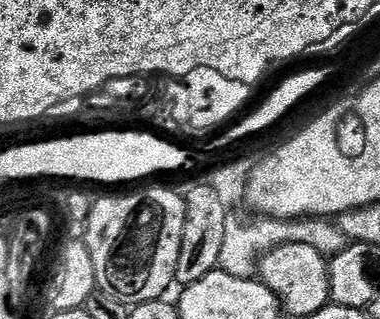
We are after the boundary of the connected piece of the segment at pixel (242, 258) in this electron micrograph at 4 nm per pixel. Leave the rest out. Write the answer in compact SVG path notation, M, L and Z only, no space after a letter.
M231 211L226 220L226 236L223 237L222 252L219 253L219 269L233 277L254 278L259 271L261 258L273 248L285 244L305 244L326 257L341 255L349 247L350 239L336 225L336 222L325 217L306 216L304 219L275 219L269 216L258 216L257 222L248 225L245 217Z

